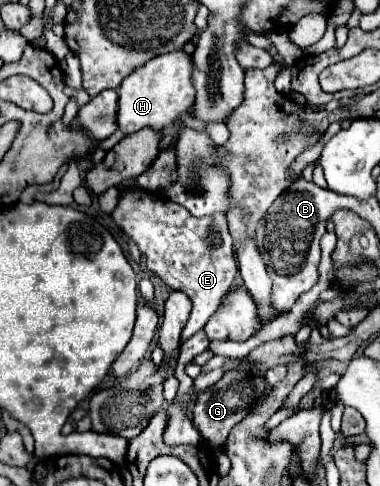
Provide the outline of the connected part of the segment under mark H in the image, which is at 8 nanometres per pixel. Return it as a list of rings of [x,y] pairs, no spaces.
[[[183,50],[167,52],[149,60],[143,68],[137,68],[129,74],[119,86],[119,104],[117,104],[117,126],[123,134],[135,134],[141,128],[153,128],[155,132],[165,132],[173,124],[183,122],[185,125],[205,131],[215,145],[224,144],[229,138],[229,130],[224,123],[201,122],[187,114],[187,108],[193,106],[195,88],[191,84],[191,56]]]

